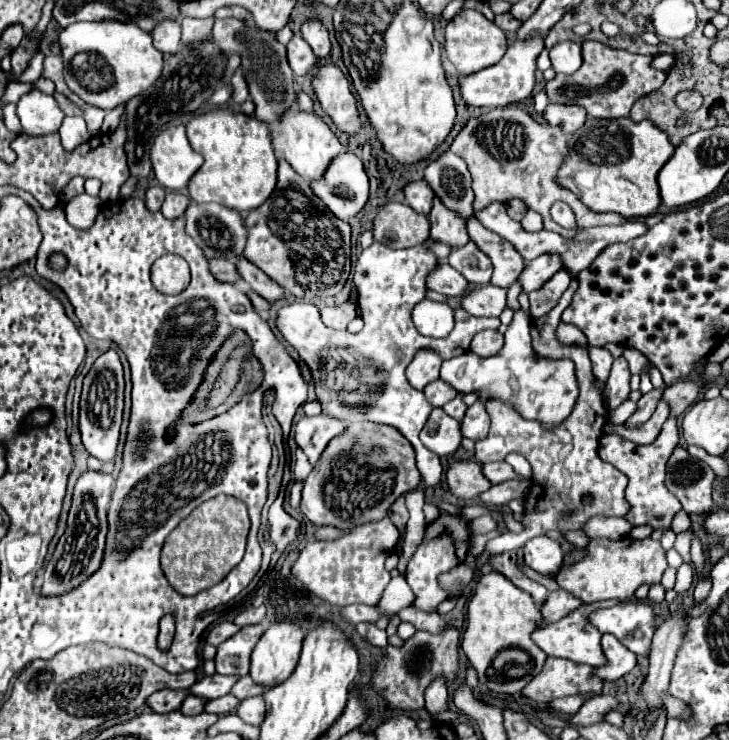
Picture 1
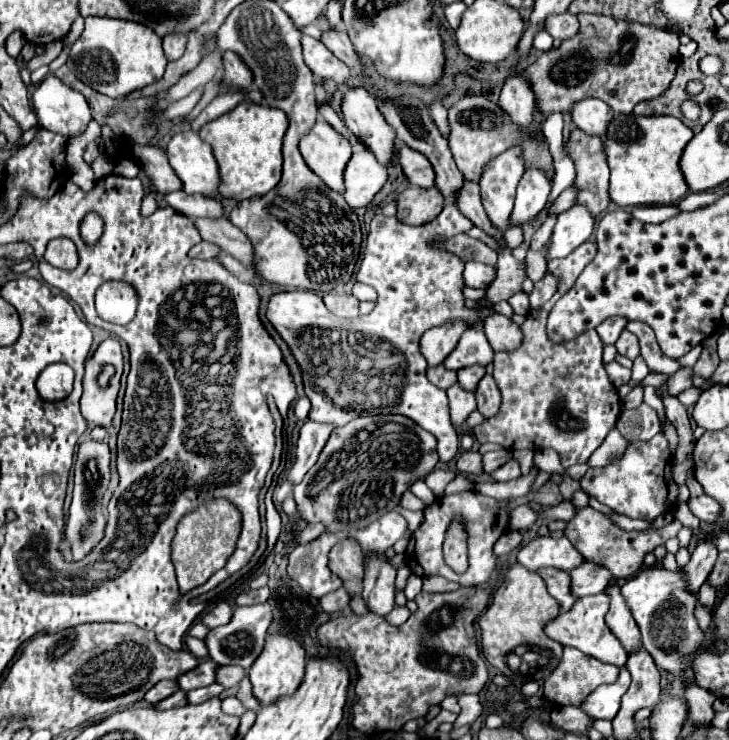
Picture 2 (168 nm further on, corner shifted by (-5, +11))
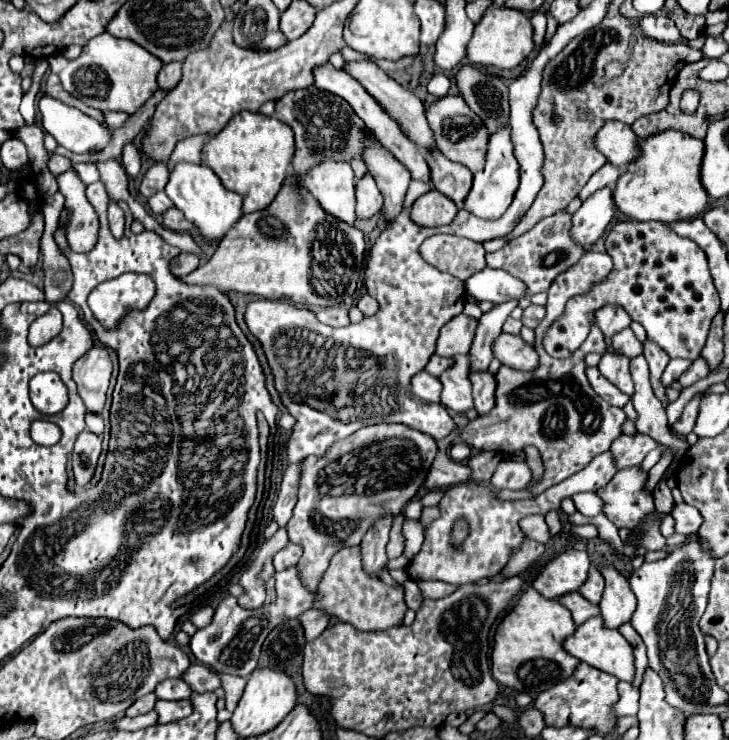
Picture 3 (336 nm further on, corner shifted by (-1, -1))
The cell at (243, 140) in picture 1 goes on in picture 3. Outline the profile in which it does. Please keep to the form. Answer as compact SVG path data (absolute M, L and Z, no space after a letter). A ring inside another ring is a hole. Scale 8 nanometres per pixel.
M241 112L231 118L231 122L213 136L203 148L203 164L209 166L231 192L237 192L245 198L243 212L255 212L267 208L277 192L281 190L283 180L287 178L289 164L295 154L293 132L281 120L273 116L263 116L259 112Z

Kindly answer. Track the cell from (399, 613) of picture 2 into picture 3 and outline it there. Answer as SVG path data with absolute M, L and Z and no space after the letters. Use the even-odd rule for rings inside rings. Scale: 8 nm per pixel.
M359 546L343 548L331 558L331 564L321 578L317 596L319 600L315 600L313 608L327 612L341 622L349 622L359 630L387 630L391 626L401 626L407 612L407 604L403 600L403 586L387 586L377 576L367 574L361 564Z

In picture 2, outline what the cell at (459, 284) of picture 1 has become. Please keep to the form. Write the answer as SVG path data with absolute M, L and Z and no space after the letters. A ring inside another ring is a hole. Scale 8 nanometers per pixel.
M465 262L463 282L471 288L487 288L495 280L495 268L481 262Z

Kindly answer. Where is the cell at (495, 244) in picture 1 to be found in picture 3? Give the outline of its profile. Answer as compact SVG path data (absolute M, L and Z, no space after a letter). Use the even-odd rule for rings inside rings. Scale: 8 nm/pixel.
M435 148L435 152L427 152L425 160L431 168L431 180L435 184L435 190L449 196L457 206L463 206L463 200L471 190L471 170L459 162L441 156L439 148Z

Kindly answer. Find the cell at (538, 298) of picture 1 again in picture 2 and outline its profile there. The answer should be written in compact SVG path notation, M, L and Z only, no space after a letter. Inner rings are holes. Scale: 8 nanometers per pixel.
M547 272L539 282L535 282L533 292L529 294L531 308L539 310L557 292L557 286L559 286L559 278L555 274L551 274L551 272Z

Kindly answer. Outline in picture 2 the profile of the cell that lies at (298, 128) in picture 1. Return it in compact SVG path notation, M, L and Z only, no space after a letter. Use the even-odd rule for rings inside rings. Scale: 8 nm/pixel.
M315 120L311 132L299 142L307 166L333 190L343 190L343 168L351 158L351 142L325 120Z

